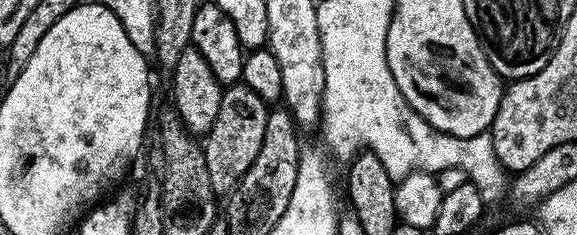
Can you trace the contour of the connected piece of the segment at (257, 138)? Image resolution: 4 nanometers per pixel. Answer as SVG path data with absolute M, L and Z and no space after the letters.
M229 86L222 91L219 114L213 128L203 140L205 165L214 193L234 191L244 180L247 170L253 165L263 146L269 113L267 101L248 86Z

